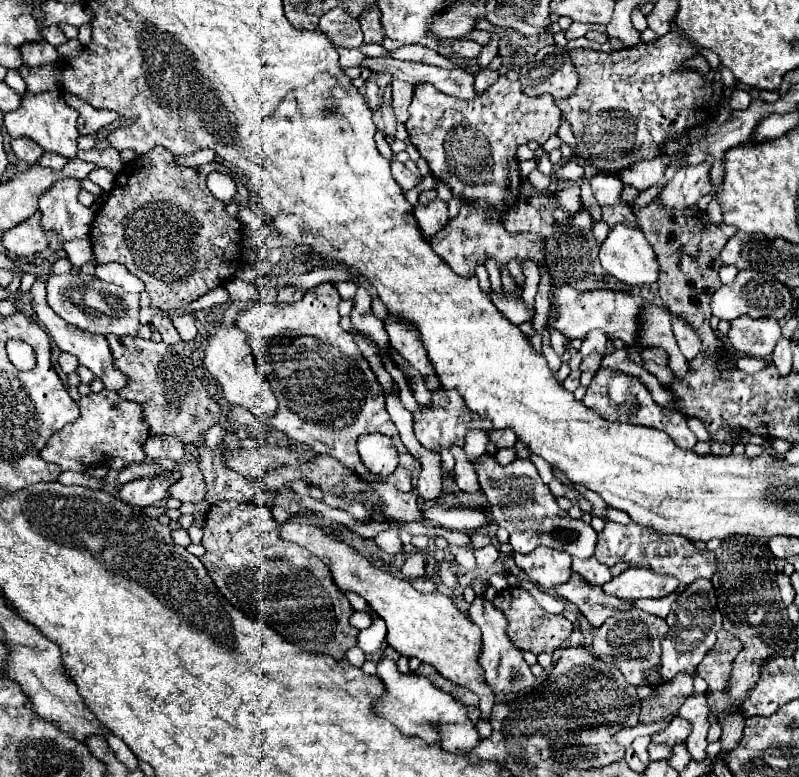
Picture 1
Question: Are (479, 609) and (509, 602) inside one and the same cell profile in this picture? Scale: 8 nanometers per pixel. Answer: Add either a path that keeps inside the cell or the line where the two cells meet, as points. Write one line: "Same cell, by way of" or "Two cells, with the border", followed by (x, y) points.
Two cells, with the border (492, 601), (497, 609), (504, 613), (506, 620), (508, 620), (507, 633), (511, 636), (512, 642), (523, 651)

